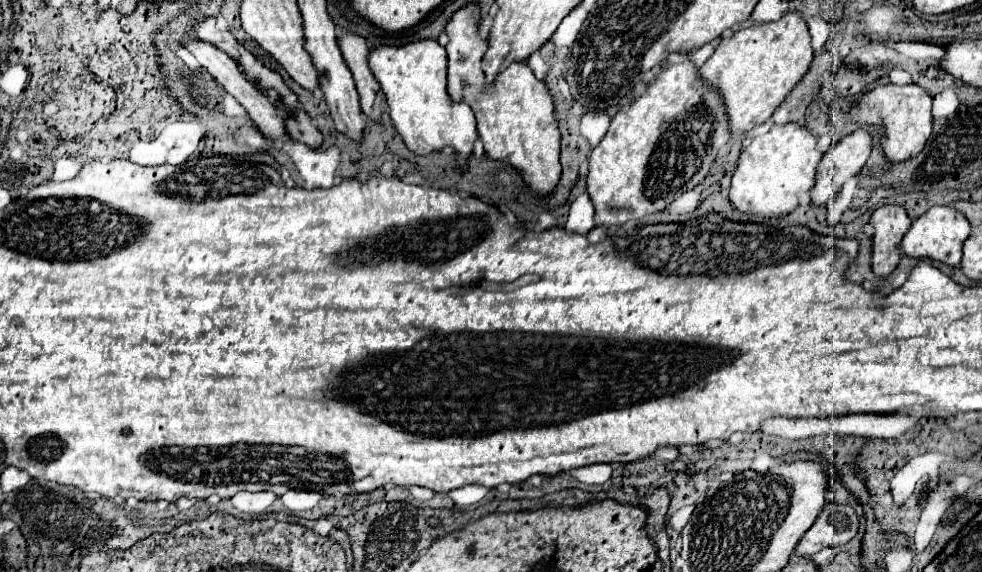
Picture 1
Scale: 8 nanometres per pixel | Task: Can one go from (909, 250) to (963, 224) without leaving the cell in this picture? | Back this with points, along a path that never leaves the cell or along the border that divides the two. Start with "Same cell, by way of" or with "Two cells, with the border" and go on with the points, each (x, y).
Same cell, by way of (909, 244)

